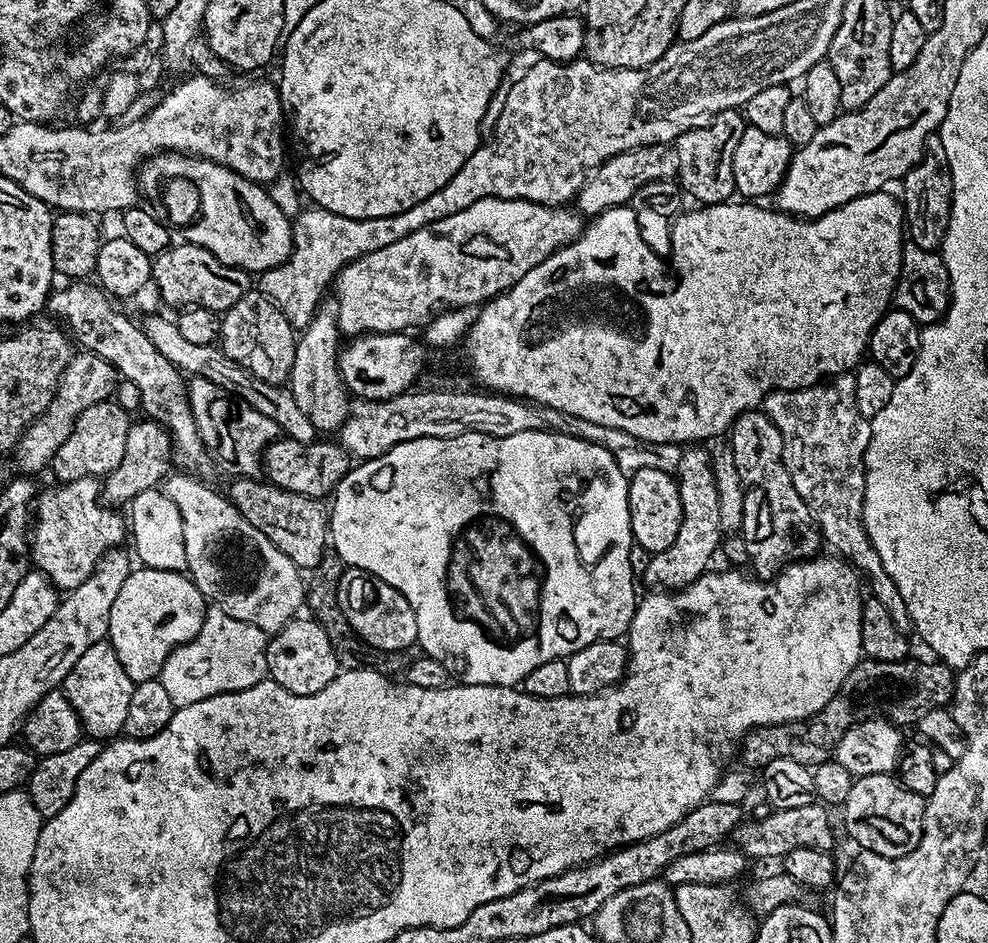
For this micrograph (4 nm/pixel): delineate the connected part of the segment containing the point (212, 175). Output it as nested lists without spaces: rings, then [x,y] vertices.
[[[157,152],[139,165],[138,188],[143,199],[148,199],[147,203],[173,229],[181,228],[184,231],[183,239],[187,243],[210,250],[214,258],[232,268],[243,268],[249,274],[259,274],[286,262],[292,253],[292,220],[282,214],[278,206],[274,206],[269,189],[242,178],[234,170],[213,160],[202,160],[182,152]]]

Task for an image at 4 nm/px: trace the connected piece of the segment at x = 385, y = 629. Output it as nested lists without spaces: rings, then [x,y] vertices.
[[[345,567],[340,574],[336,591],[338,606],[342,606],[342,614],[346,622],[354,629],[357,636],[377,652],[407,653],[408,647],[416,644],[418,634],[418,618],[414,618],[414,610],[410,602],[394,586],[371,576],[361,568]]]

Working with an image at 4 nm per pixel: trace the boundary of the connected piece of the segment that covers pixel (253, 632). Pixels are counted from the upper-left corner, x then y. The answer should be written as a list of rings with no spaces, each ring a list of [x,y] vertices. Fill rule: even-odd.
[[[219,610],[209,611],[196,636],[169,654],[158,678],[176,708],[185,708],[218,694],[246,690],[265,679],[268,641],[269,637],[258,626],[230,618],[230,614]]]

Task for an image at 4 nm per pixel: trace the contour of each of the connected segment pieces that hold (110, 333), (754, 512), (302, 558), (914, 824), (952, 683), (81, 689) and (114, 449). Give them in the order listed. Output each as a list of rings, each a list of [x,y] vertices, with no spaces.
[[[68,282],[65,288],[57,287],[48,297],[47,311],[52,311],[61,320],[59,323],[67,329],[77,345],[80,343],[79,347],[83,351],[93,352],[95,356],[110,362],[110,366],[123,379],[138,386],[143,415],[156,421],[168,432],[173,465],[188,474],[204,474],[200,472],[207,470],[210,453],[194,422],[185,373],[158,351],[158,346],[150,342],[139,323],[134,324],[124,313],[119,312],[112,305],[115,303],[95,283],[88,283],[92,282]]]
[[[763,410],[743,412],[733,422],[731,436],[730,451],[744,487],[744,517],[739,535],[744,536],[744,552],[752,563],[751,571],[761,580],[771,580],[781,568],[821,551],[820,529],[798,498],[794,482],[790,482],[782,458],[782,434],[778,434],[778,426],[768,415]]]
[[[236,478],[231,483],[226,489],[226,496],[238,514],[242,514],[254,530],[264,534],[274,547],[282,550],[282,554],[286,554],[286,558],[290,558],[297,568],[315,570],[330,540],[330,516],[325,505],[308,496],[282,490],[260,478]]]
[[[883,772],[882,774],[866,774],[857,776],[850,786],[850,798],[842,806],[844,812],[844,828],[848,836],[857,845],[857,849],[874,854],[882,854],[886,858],[898,858],[910,854],[914,846],[918,846],[922,826],[924,825],[925,797],[906,790],[906,786],[900,783],[895,775]]]
[[[909,658],[898,662],[878,662],[877,660],[861,659],[859,664],[850,670],[844,685],[836,691],[834,698],[822,706],[813,716],[808,716],[804,720],[794,720],[792,722],[782,722],[781,724],[771,724],[754,728],[744,735],[742,743],[738,748],[738,756],[744,759],[743,767],[748,770],[763,770],[774,758],[790,758],[790,762],[802,762],[809,766],[815,766],[833,759],[838,742],[842,742],[842,734],[854,724],[861,720],[871,720],[876,717],[883,717],[891,720],[897,726],[915,725],[917,720],[922,718],[922,714],[930,714],[930,710],[948,708],[952,703],[952,694],[956,690],[956,677],[953,669],[947,664],[931,662],[927,664],[924,660]]]
[[[103,639],[90,646],[90,650],[86,650],[86,654],[74,662],[70,674],[64,679],[62,691],[78,714],[83,735],[108,742],[123,733],[133,687],[126,670],[122,670],[122,662],[118,662],[118,654],[114,654],[112,645]]]
[[[109,398],[98,402],[94,406],[86,406],[86,410],[82,410],[82,414],[78,414],[78,418],[72,427],[72,433],[66,438],[66,442],[62,442],[62,446],[58,446],[56,457],[52,459],[50,472],[57,477],[57,481],[77,480],[78,478],[86,478],[94,476],[103,478],[114,470],[114,466],[118,466],[118,462],[122,462],[122,454],[126,454],[126,434],[130,427],[130,413],[122,410],[116,404],[115,399]]]

